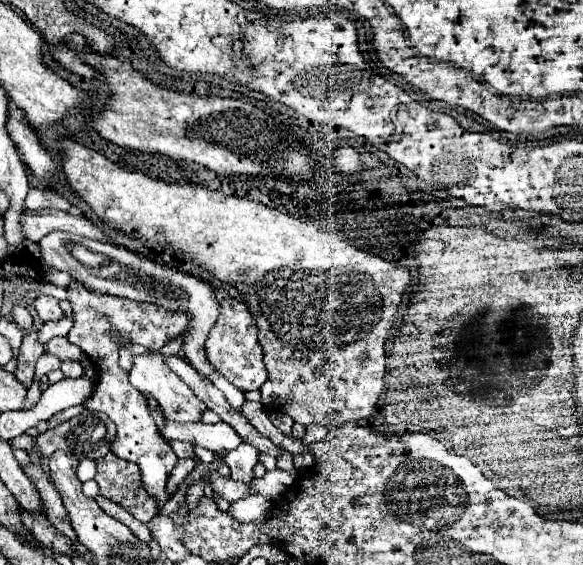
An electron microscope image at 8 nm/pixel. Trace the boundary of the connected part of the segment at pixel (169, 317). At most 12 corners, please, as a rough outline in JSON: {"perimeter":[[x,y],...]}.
{"perimeter":[[68,286],[66,338],[98,366],[86,408],[116,424],[112,452],[168,502],[178,456],[118,366],[112,332],[160,350],[190,314]]}

